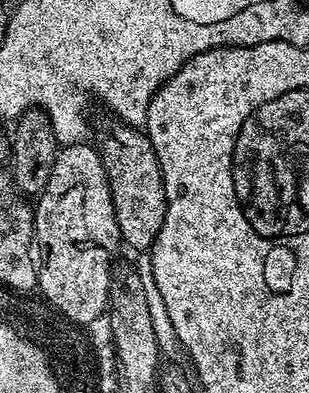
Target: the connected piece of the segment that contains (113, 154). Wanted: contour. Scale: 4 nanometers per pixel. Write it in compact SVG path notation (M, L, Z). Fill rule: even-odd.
M116 125L104 139L100 160L104 162L106 169L114 217L118 221L123 246L133 247L132 251L136 253L147 252L154 245L162 229L168 204L154 145L143 130L127 125Z

